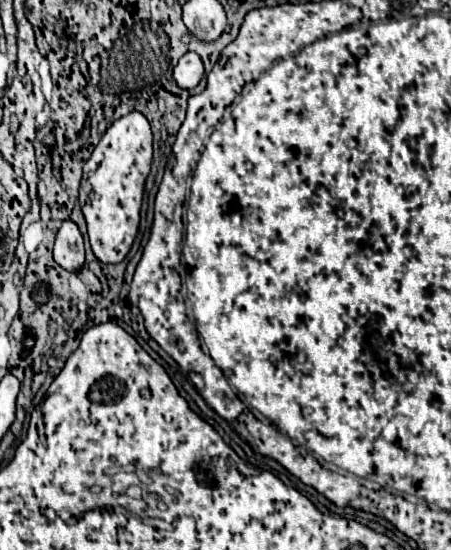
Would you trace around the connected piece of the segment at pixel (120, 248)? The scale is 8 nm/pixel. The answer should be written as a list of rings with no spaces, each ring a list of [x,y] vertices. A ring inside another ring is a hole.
[[[130,111],[114,121],[86,161],[80,183],[80,207],[98,261],[120,263],[128,255],[139,230],[140,209],[151,163],[152,131],[148,119],[140,111]]]

